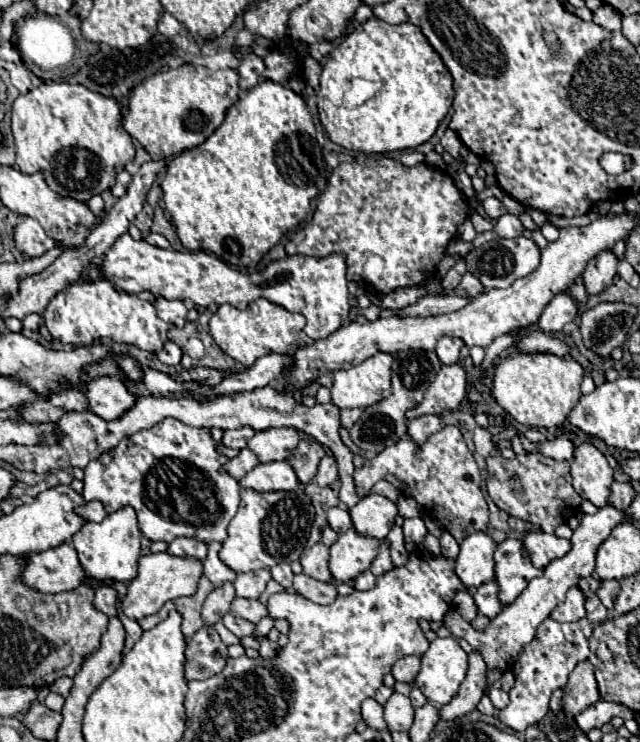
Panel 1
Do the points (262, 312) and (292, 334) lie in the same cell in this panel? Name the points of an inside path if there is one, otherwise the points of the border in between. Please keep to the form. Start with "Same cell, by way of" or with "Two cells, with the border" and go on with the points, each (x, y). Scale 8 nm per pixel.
Same cell, by way of (277, 322)

